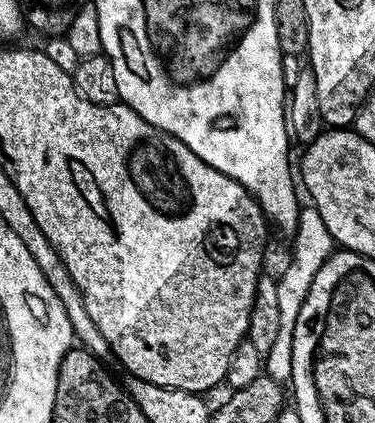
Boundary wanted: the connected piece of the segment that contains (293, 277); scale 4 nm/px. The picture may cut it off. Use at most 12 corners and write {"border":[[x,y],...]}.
{"border":[[299,214],[294,256],[282,279],[280,335],[264,356],[281,380],[292,365],[294,319],[332,240],[317,214]]}

